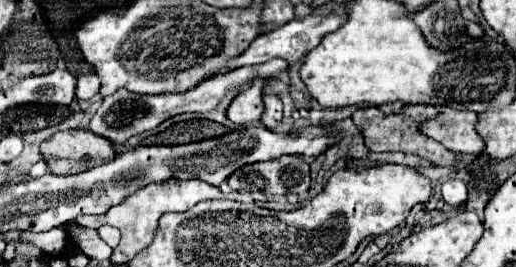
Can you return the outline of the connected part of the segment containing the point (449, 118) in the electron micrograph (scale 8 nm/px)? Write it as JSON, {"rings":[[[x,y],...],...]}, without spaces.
{"rings":[[[443,109],[439,117],[423,123],[423,133],[443,143],[449,151],[479,155],[485,149],[483,137],[477,133],[479,115],[475,111]]]}

